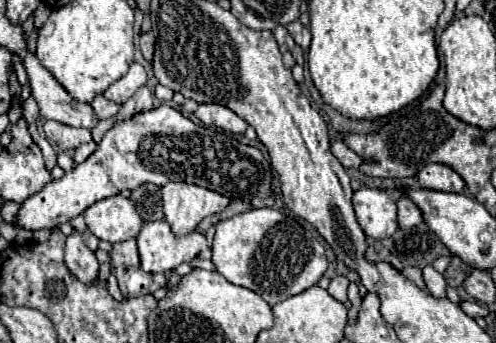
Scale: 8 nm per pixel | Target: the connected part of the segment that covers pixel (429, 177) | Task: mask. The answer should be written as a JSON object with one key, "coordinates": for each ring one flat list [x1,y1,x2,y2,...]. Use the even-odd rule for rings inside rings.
{"coordinates":[[431,163,425,165,417,173,419,185,425,189,435,189,435,191,455,191,459,193,465,187,465,181,461,179,459,173,455,173,449,165,443,163]]}

